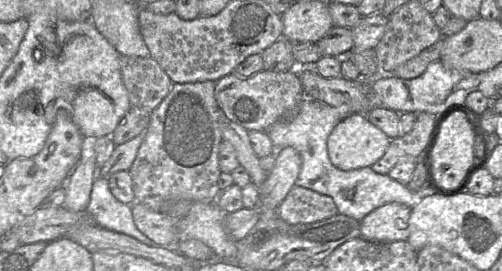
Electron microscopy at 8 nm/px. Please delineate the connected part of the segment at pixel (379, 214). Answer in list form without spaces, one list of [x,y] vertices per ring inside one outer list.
[[[392,202],[374,209],[360,222],[360,237],[374,242],[407,240],[410,207]]]

